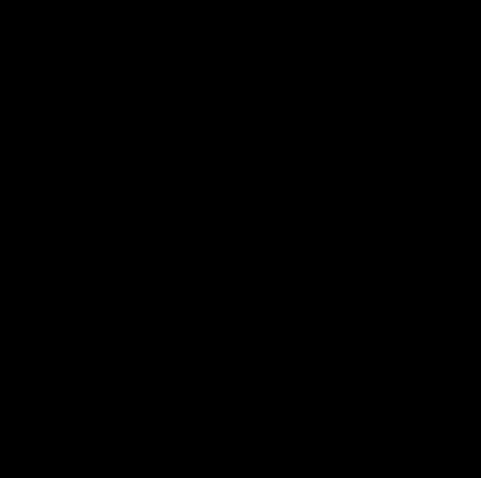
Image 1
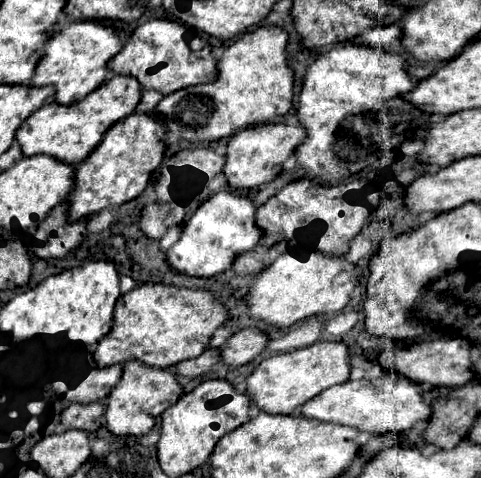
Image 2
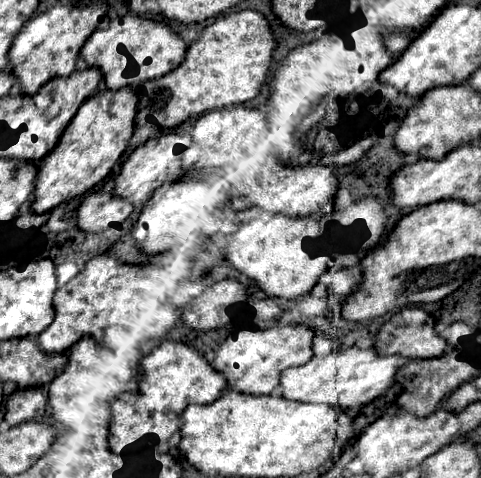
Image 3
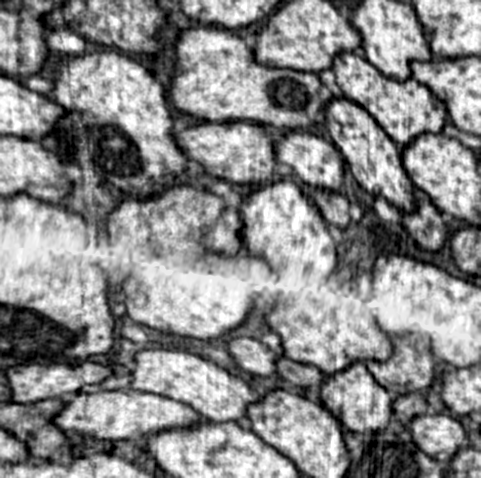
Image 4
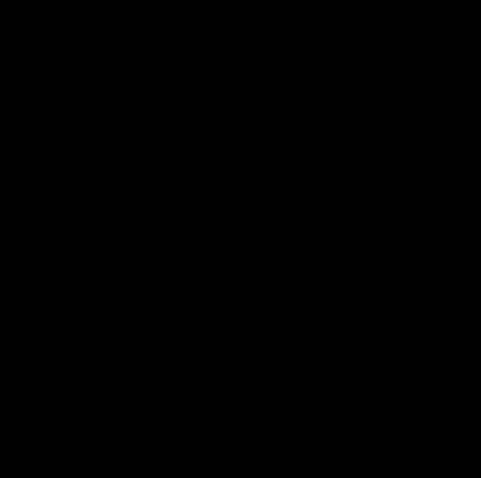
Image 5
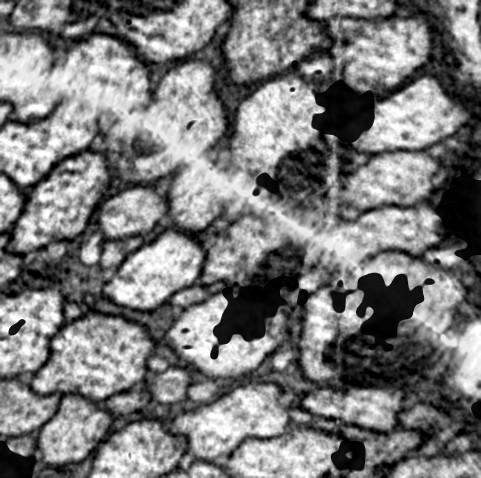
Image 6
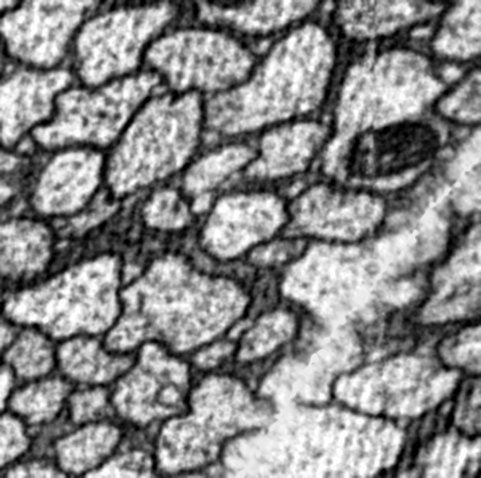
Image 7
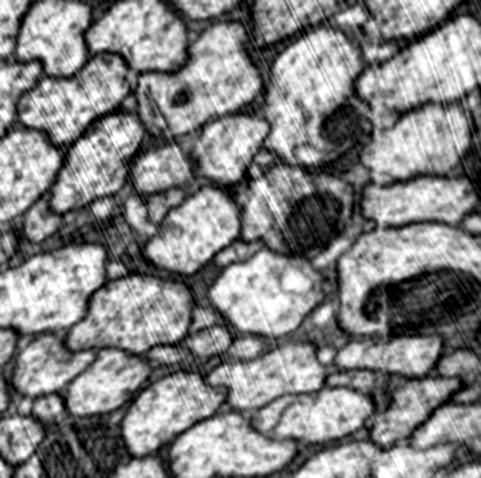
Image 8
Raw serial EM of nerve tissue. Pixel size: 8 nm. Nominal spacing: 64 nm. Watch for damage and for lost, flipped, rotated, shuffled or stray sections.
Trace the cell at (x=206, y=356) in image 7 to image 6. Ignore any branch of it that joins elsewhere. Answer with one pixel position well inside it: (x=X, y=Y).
(x=135, y=399)

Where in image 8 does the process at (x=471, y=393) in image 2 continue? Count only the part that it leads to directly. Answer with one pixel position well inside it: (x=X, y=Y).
(x=415, y=399)

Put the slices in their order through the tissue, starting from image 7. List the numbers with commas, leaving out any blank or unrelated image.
7, 3, 2, 4, 6, 8

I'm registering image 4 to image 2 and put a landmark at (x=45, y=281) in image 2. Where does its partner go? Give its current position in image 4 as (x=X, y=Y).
(x=434, y=267)

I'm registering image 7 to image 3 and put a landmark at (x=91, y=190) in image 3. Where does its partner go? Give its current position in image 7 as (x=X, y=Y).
(x=151, y=191)

